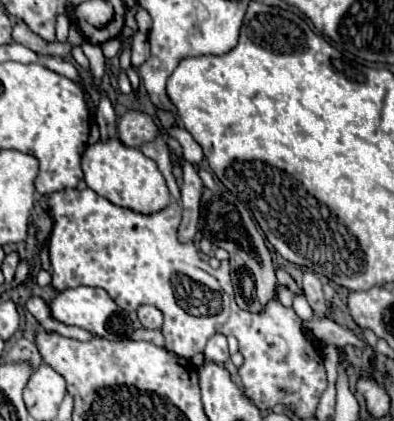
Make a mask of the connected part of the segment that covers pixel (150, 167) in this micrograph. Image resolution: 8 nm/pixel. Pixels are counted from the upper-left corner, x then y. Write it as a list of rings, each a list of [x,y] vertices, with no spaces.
[[[119,139],[109,141],[97,141],[87,147],[83,153],[83,173],[85,183],[91,187],[97,195],[109,199],[111,203],[149,215],[165,209],[171,203],[169,189],[165,185],[165,179],[161,171],[157,169],[157,163],[149,157],[145,157],[139,149],[125,147]]]

